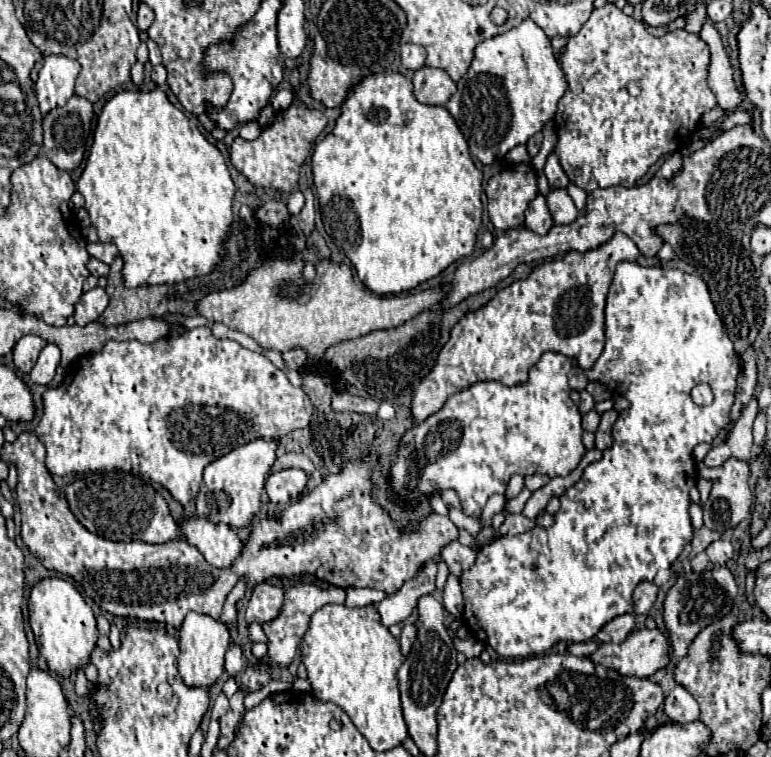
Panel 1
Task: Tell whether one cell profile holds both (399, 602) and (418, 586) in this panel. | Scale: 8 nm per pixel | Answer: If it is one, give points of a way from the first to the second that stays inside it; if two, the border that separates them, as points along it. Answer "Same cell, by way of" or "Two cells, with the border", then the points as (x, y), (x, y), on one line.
Same cell, by way of (410, 596)

